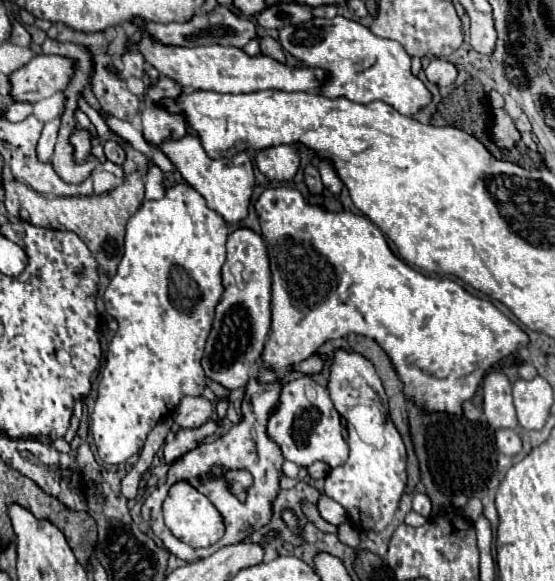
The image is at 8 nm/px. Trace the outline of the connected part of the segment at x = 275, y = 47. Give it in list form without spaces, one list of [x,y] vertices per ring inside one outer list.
[[[263,37],[263,39],[261,39],[261,55],[273,57],[275,61],[285,63],[285,55],[283,55],[281,45],[279,45],[275,39],[271,39],[271,37]]]

